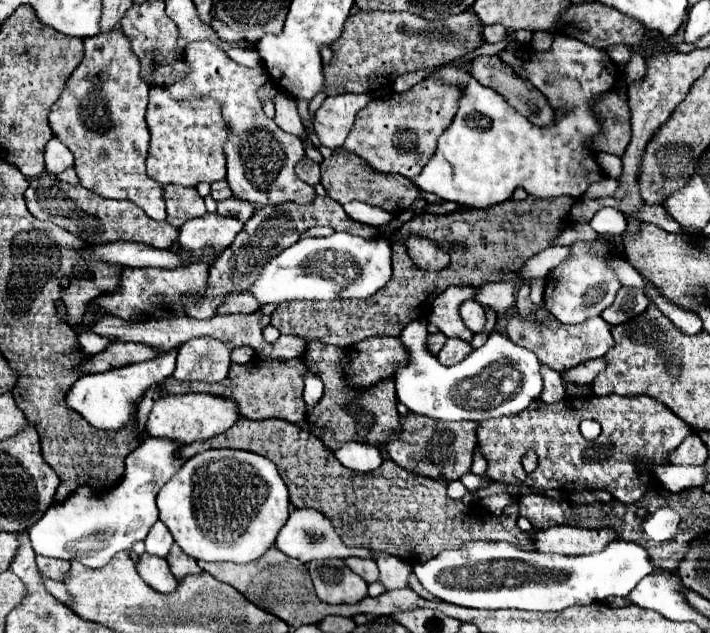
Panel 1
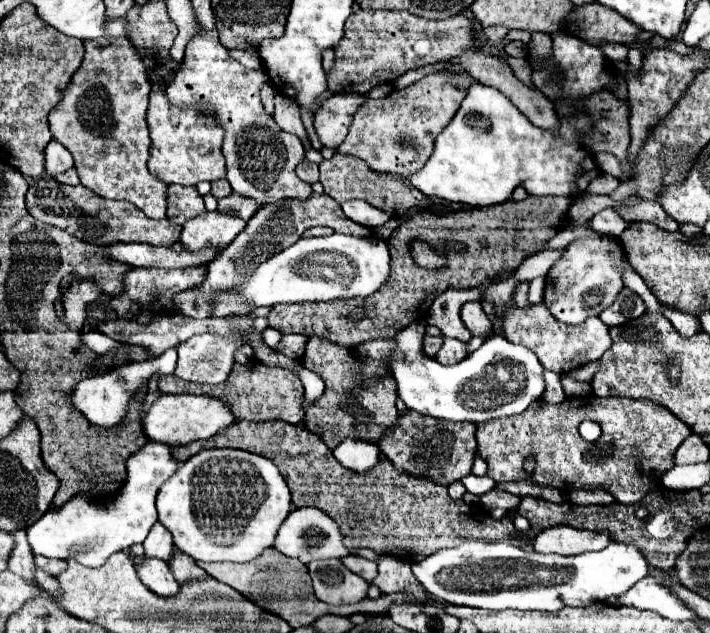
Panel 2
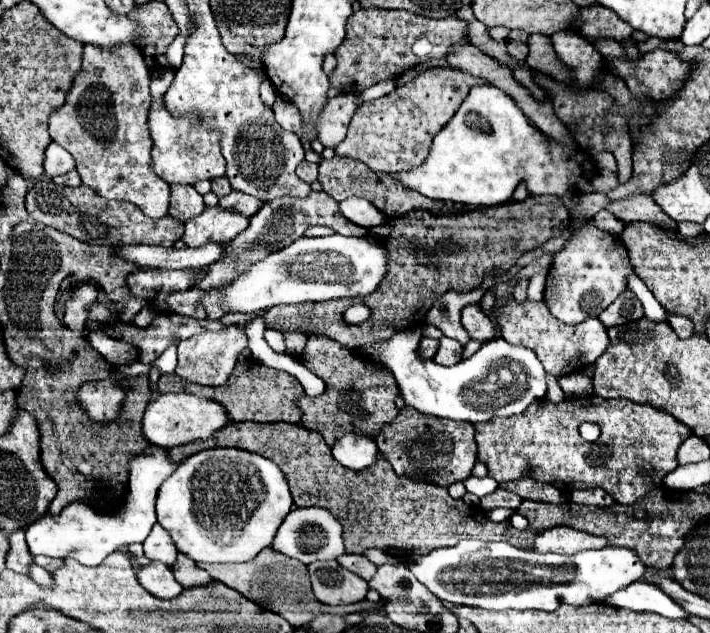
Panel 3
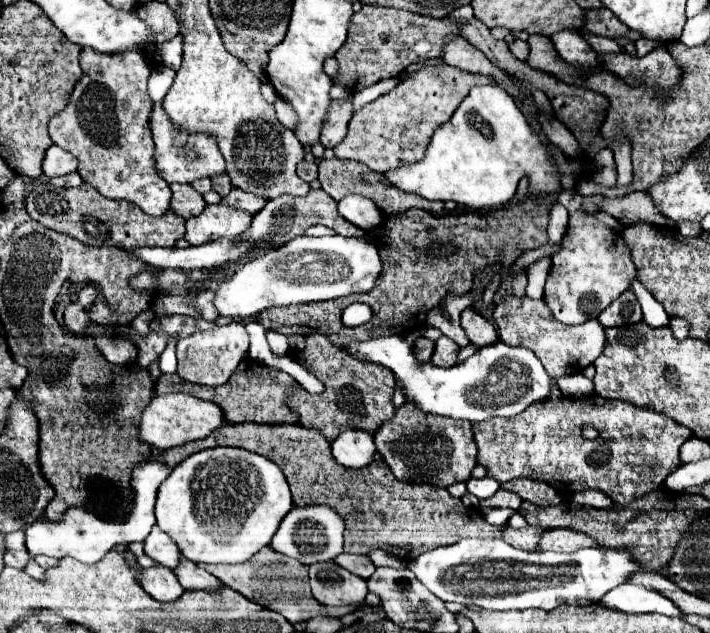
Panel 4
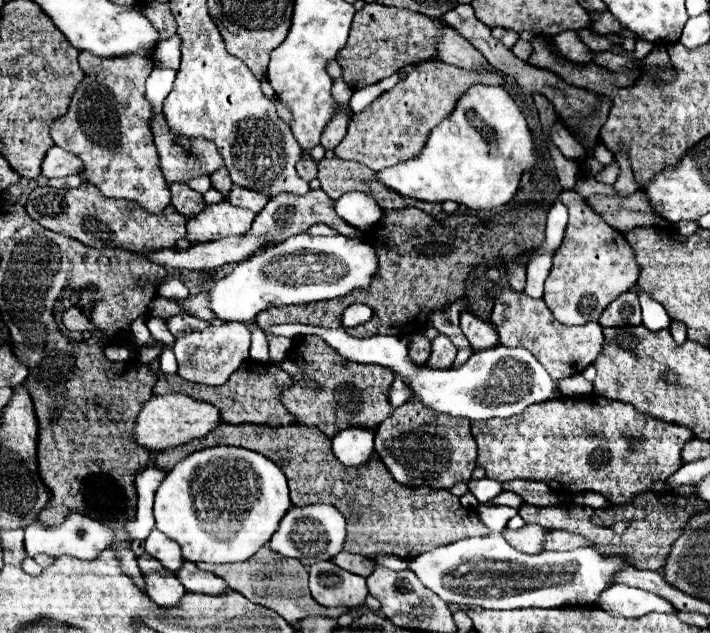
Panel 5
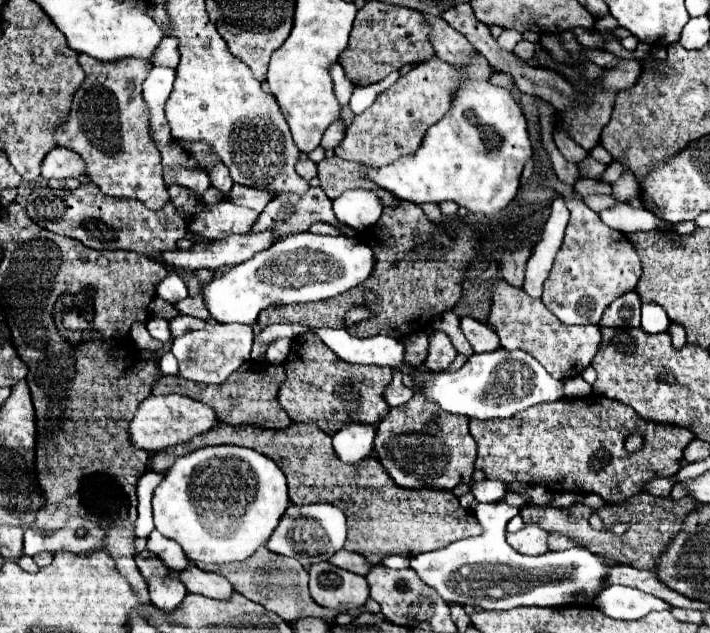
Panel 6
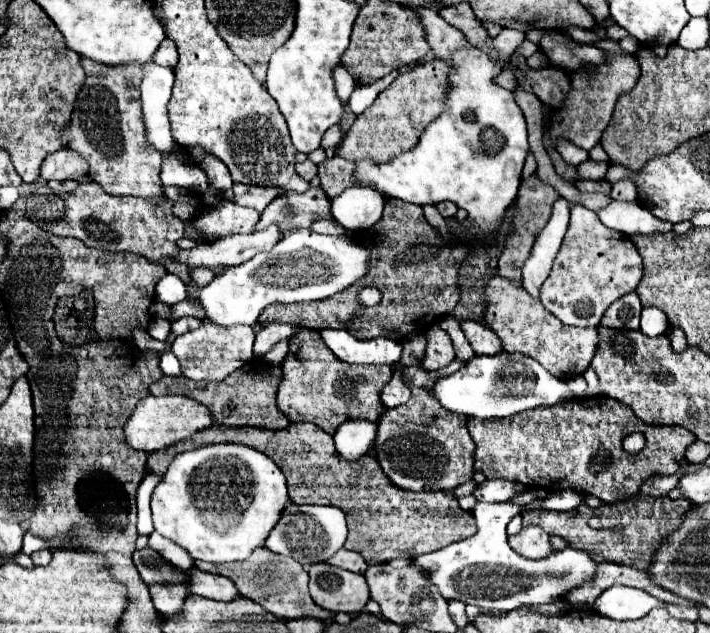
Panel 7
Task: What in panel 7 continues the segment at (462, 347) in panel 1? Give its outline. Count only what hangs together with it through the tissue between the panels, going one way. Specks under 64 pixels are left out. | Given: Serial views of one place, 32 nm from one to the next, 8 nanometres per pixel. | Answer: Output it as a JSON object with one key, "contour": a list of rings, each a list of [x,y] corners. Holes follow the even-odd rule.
{"contour":[[[434,326],[426,332],[426,342],[428,342],[426,354],[420,364],[424,370],[440,370],[454,360],[452,340],[450,340],[448,332],[442,330],[440,326]]]}

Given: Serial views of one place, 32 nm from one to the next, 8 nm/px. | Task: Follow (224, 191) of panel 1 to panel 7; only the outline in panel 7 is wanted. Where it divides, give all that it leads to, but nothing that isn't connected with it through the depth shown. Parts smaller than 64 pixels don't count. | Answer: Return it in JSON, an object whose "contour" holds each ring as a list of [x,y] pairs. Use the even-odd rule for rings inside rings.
{"contour":[[[206,154],[202,156],[202,160],[198,162],[198,166],[206,172],[208,176],[208,184],[210,188],[216,188],[216,190],[228,190],[232,188],[232,178],[230,178],[230,172],[226,168],[226,164],[218,158],[214,158],[212,154]]]}

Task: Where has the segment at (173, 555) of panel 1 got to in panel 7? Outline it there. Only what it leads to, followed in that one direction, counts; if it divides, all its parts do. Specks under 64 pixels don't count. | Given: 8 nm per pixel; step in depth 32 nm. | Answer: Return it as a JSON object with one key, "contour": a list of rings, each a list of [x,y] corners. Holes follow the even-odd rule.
{"contour":[[[192,568],[188,572],[192,576],[192,592],[210,600],[222,600],[222,602],[232,602],[240,596],[236,584],[232,584],[230,578],[220,576],[220,574],[208,574]]]}

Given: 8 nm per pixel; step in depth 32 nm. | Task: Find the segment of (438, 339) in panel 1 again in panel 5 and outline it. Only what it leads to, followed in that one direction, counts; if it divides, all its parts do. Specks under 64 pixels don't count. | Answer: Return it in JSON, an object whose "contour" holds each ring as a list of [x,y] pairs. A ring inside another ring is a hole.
{"contour":[[[414,334],[408,344],[408,356],[414,364],[426,364],[430,356],[430,340],[424,334]]]}

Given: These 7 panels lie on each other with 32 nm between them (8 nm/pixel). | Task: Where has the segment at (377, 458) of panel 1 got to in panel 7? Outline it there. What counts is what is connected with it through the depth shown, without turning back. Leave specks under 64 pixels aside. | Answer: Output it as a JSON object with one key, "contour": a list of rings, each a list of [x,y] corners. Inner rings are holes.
{"contour":[[[346,420],[334,434],[334,446],[344,460],[358,460],[376,438],[376,424],[370,420]]]}

